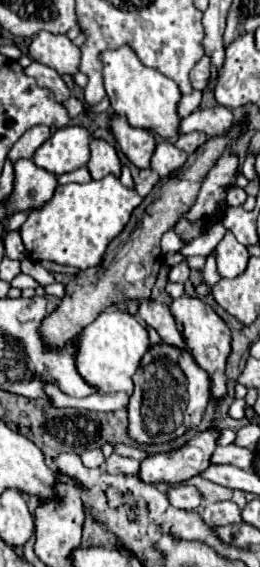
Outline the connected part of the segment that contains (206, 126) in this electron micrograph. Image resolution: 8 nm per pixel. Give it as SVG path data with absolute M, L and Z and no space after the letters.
M226 106L216 108L198 108L190 116L182 118L184 124L180 124L180 130L184 126L184 134L188 132L204 132L208 138L216 138L220 134L228 134L232 126L236 124L232 112Z

